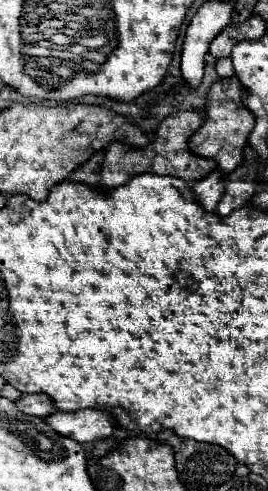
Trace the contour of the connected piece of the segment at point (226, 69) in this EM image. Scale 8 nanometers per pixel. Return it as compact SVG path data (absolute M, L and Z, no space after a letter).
M230 57L217 60L216 70L218 70L218 74L220 74L220 77L222 78L228 78L235 75L232 60Z

